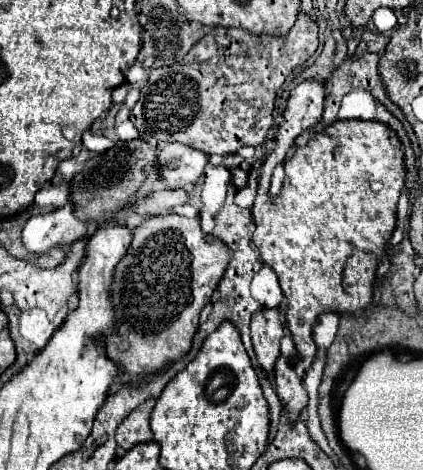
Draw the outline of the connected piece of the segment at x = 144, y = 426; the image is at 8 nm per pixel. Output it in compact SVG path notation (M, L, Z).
M144 401L138 409L134 409L122 425L116 429L116 443L124 451L130 451L138 443L148 443L152 441L152 431L150 431L150 413L154 409L156 401Z

